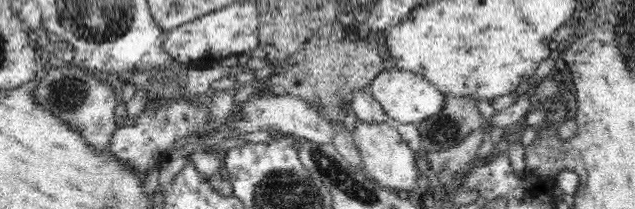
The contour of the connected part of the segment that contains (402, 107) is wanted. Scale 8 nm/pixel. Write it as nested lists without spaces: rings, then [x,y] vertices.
[[[388,65],[377,74],[368,88],[374,100],[377,100],[392,123],[414,124],[438,114],[444,102],[444,95],[431,82],[412,71],[400,70]]]

